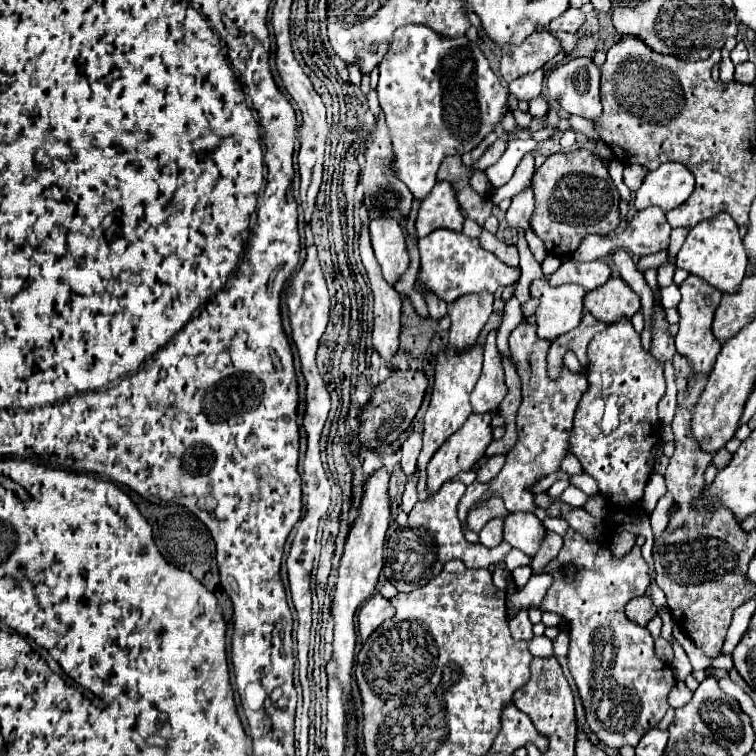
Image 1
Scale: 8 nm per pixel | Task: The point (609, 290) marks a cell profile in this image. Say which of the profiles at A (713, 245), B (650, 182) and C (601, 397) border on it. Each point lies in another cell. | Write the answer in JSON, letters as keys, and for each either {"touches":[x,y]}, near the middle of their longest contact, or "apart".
{"A":"apart","B":"apart","C":{"touches":[618,321]}}

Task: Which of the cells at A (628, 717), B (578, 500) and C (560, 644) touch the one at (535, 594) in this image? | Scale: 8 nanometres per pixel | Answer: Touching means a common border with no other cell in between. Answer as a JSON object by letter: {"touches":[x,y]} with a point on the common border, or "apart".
{"A":{"touches":[547,588]},"B":"apart","C":"apart"}

